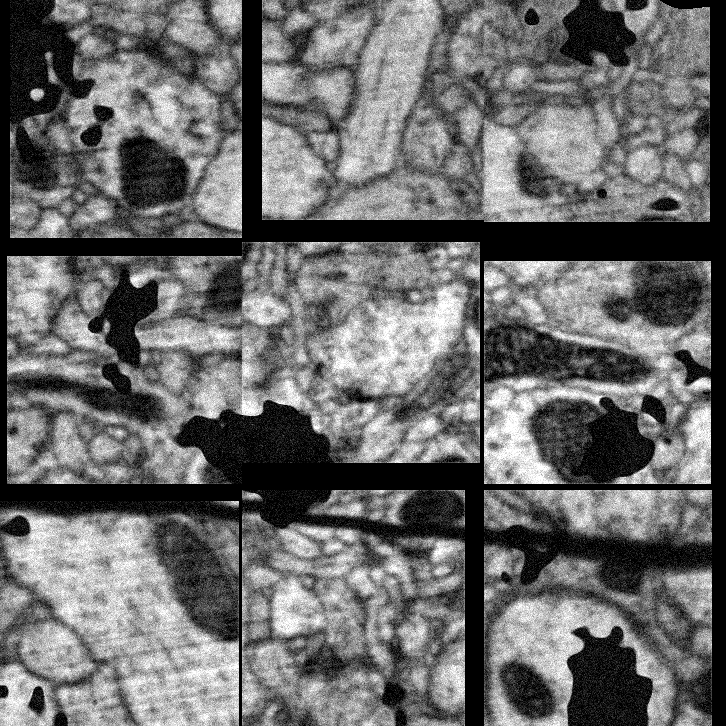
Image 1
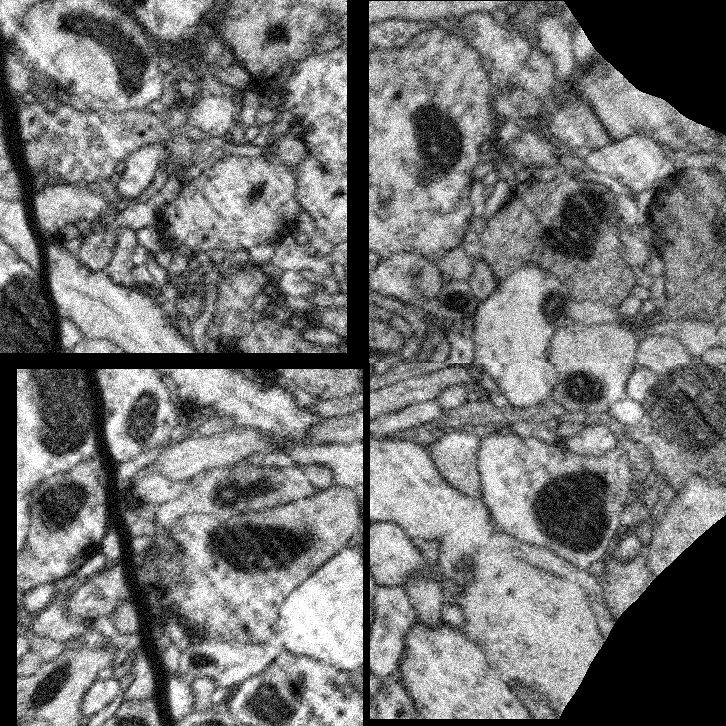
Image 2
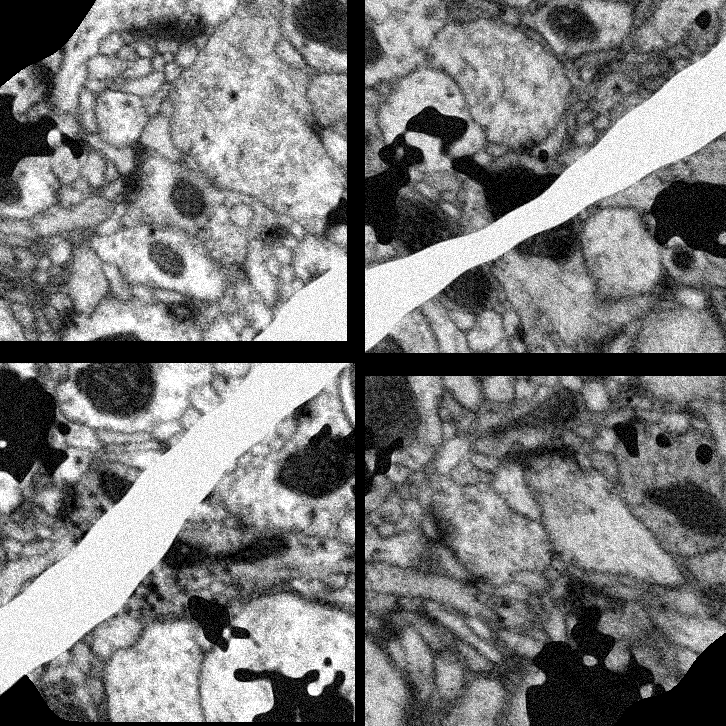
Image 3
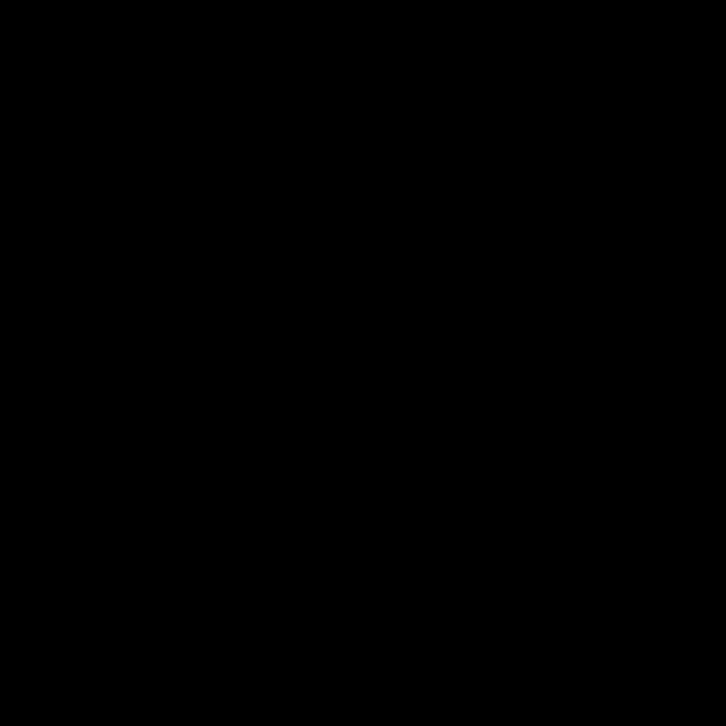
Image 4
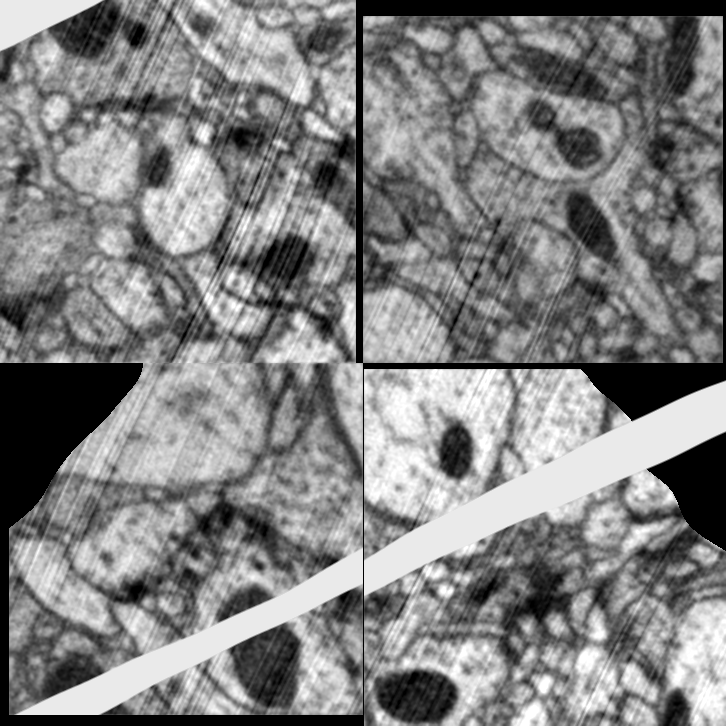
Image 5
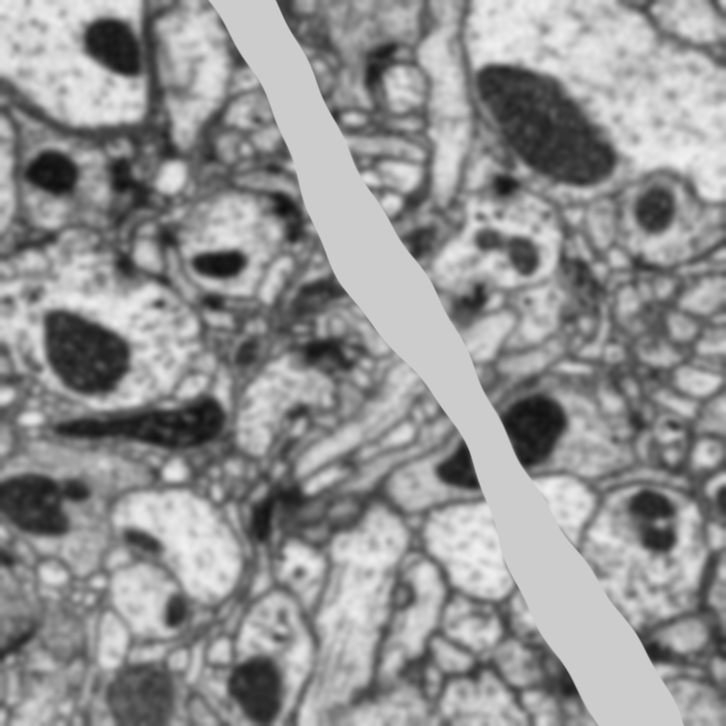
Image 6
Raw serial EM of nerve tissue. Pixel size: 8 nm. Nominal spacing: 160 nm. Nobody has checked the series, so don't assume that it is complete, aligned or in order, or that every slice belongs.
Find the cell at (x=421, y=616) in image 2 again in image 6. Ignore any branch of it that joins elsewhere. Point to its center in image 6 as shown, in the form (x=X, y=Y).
(x=453, y=662)

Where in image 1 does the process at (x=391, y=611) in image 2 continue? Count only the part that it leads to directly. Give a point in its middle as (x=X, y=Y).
(x=330, y=91)

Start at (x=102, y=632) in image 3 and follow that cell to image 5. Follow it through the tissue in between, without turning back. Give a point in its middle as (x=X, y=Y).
(x=604, y=528)

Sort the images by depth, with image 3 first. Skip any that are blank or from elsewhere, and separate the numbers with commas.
3, 5, 1, 6, 2

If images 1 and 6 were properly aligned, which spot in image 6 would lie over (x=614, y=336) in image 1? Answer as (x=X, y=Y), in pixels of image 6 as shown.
(x=72, y=458)

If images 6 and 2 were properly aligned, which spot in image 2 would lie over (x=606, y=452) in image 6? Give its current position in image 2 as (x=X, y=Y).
(x=248, y=617)

